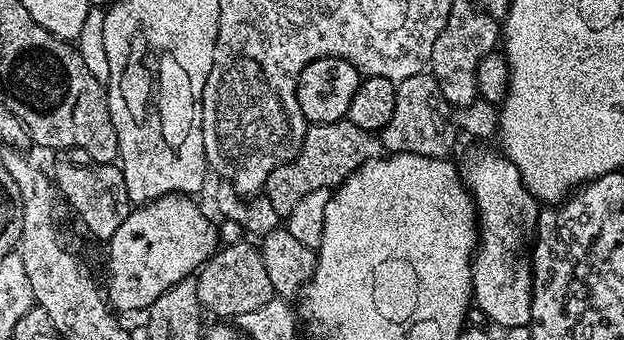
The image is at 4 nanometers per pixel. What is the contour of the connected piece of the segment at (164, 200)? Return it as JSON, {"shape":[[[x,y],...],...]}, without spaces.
{"shape":[[[170,193],[164,197],[158,197],[156,201],[149,201],[146,205],[132,208],[125,223],[117,227],[117,231],[109,239],[111,251],[107,255],[107,261],[111,264],[111,286],[105,289],[105,293],[112,310],[122,314],[121,312],[131,313],[134,309],[140,309],[140,311],[150,309],[151,304],[166,289],[192,276],[214,256],[221,245],[219,233],[195,200],[194,196],[181,193]]]}

